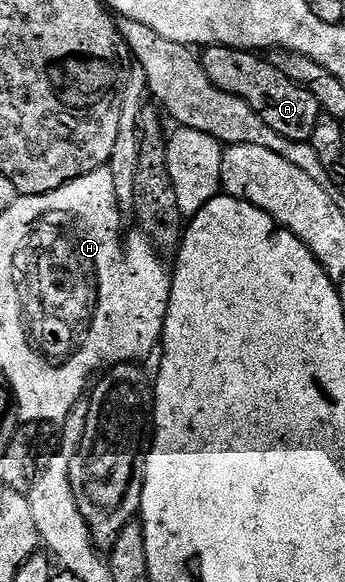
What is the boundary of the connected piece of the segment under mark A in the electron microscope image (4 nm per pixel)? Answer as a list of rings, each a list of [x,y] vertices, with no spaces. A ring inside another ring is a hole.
[[[204,47],[201,51],[201,62],[209,81],[217,89],[221,89],[230,95],[241,97],[273,129],[273,133],[281,133],[289,141],[298,143],[310,143],[313,137],[313,129],[317,125],[319,116],[319,102],[309,89],[289,81],[281,69],[277,69],[262,54],[251,49],[241,47]]]

